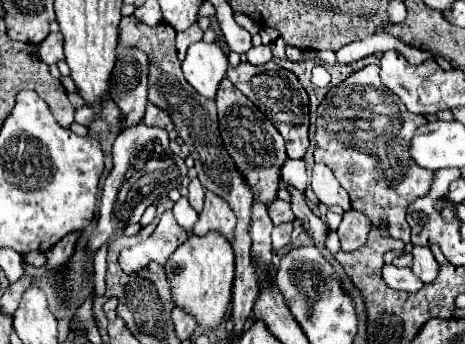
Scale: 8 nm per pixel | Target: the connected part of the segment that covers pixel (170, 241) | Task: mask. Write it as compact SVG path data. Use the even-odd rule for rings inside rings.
M167 211L157 229L151 233L149 239L145 239L143 243L123 249L119 255L119 265L125 273L135 273L141 267L149 265L151 261L165 265L165 261L173 255L173 251L177 249L177 245L181 241L185 241L189 237L189 233L185 229L181 229L173 217L171 211Z

